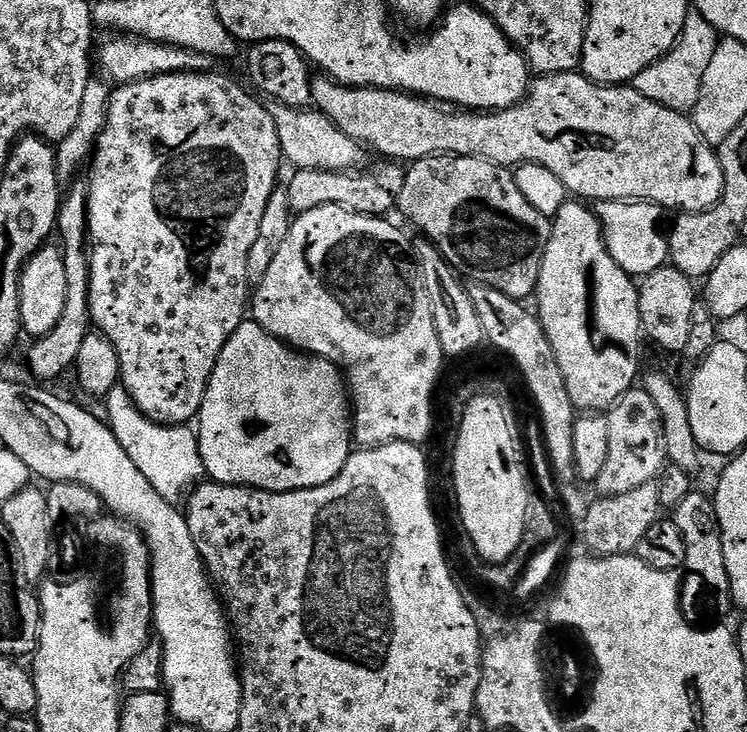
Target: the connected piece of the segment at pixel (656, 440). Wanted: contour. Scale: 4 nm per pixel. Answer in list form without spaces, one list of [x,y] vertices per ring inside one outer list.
[[[634,386],[618,402],[607,409],[610,426],[610,450],[606,453],[606,464],[594,481],[601,497],[616,496],[640,487],[642,483],[653,481],[659,477],[666,467],[664,454],[664,431],[662,430],[662,414],[658,414],[658,406],[646,394],[643,387]]]

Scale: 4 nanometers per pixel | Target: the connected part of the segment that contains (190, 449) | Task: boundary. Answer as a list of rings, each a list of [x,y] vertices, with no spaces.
[[[121,384],[111,388],[104,398],[104,403],[106,422],[118,438],[119,445],[130,456],[130,460],[162,497],[172,503],[181,501],[184,496],[182,492],[193,487],[195,482],[205,475],[197,431],[189,425],[166,425],[150,419],[137,409],[128,391]]]

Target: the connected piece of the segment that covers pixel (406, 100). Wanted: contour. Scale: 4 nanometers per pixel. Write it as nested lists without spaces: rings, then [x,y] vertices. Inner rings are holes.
[[[579,71],[539,77],[519,104],[502,112],[473,114],[468,110],[445,110],[410,94],[382,88],[345,88],[327,78],[313,79],[310,99],[316,103],[315,111],[330,118],[346,138],[365,149],[381,152],[392,162],[411,162],[427,156],[473,156],[509,170],[522,164],[537,164],[550,170],[568,193],[581,201],[643,202],[657,204],[661,210],[677,208],[675,211],[680,214],[706,212],[724,193],[717,149],[701,138],[685,113],[650,102],[632,86],[601,87]]]

